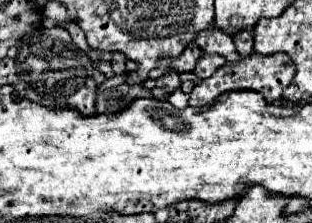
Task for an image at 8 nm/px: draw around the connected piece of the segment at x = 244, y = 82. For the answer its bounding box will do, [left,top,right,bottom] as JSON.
[190,52,294,108]

